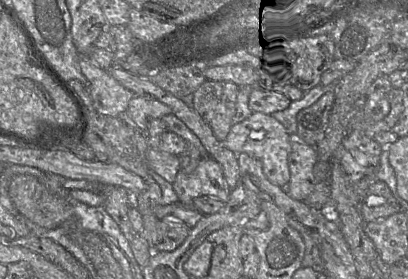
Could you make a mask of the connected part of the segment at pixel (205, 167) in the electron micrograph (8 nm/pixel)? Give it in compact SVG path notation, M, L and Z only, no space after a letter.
M211 156L203 157L190 174L180 170L173 188L184 205L192 205L192 201L200 196L211 196L226 203L231 192L221 165Z

